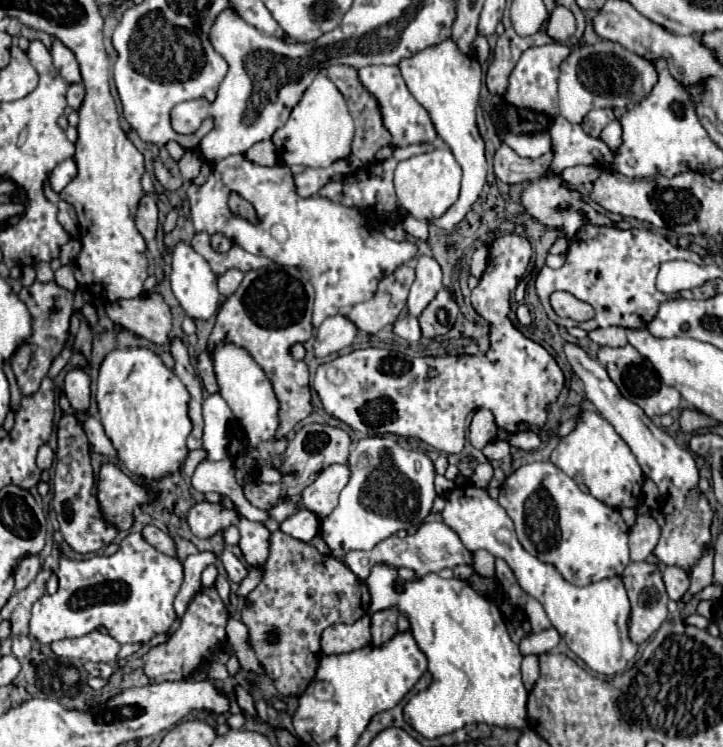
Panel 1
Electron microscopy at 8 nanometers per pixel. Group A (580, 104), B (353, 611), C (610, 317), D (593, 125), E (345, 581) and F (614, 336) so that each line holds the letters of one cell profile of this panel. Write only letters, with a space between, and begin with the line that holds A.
A
B E
C
D
F

